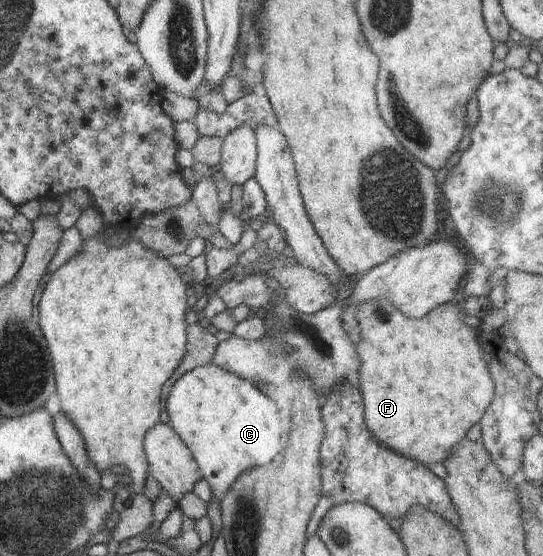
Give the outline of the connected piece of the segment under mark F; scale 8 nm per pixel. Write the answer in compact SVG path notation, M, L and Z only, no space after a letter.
M367 301L353 308L359 323L359 377L364 402L365 426L373 437L391 451L419 461L425 467L443 463L451 449L466 438L468 431L480 424L495 398L495 383L487 363L481 357L477 330L465 324L461 301L441 305L421 319L409 319L389 301Z

